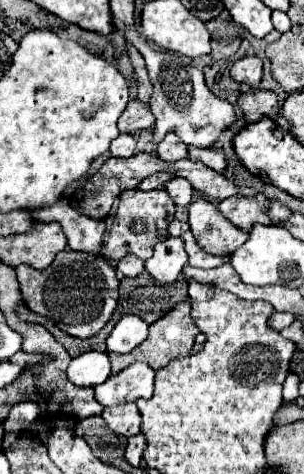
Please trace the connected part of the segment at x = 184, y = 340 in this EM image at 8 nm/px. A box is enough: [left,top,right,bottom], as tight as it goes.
[108,301,200,375]

